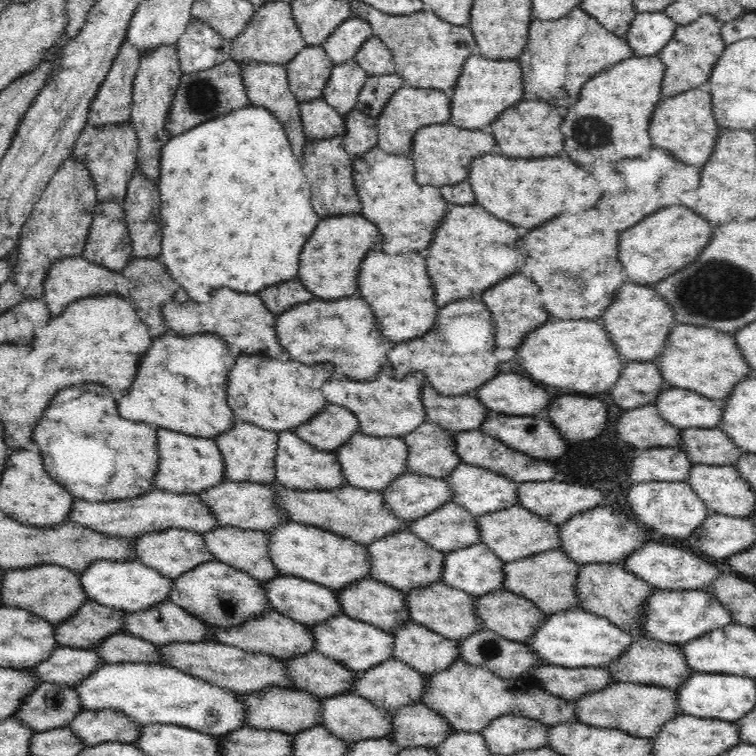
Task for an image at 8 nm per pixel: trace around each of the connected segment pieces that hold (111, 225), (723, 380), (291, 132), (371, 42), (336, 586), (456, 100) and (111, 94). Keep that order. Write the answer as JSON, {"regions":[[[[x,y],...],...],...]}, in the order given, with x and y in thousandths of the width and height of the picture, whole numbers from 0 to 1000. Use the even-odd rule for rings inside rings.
{"regions":[[[[131,265],[124,274],[123,292],[112,317],[110,337],[118,345],[156,361],[177,340],[161,267]]],[[[896,429],[884,442],[877,464],[864,476],[885,512],[914,515],[942,528],[960,526],[975,505],[999,497],[968,440],[934,431]]],[[[331,82],[331,85],[316,85],[320,91],[320,110],[325,115],[325,126],[333,139],[354,144],[364,156],[374,165],[378,172],[381,185],[384,187],[388,202],[398,212],[401,208],[401,194],[406,189],[406,180],[402,176],[397,135],[385,122],[380,94],[377,87],[368,85],[352,85],[347,82]]],[[[495,45],[474,65],[471,81],[489,101],[524,98],[524,87],[516,65]]],[[[381,689],[351,702],[357,713],[357,742],[370,761],[385,761],[429,775],[440,783],[489,765],[489,734],[484,722],[415,694]]],[[[622,73],[614,82],[611,98],[601,114],[601,124],[595,132],[595,163],[608,171],[646,172],[668,143],[693,131],[690,101],[689,89],[683,81]]],[[[169,50],[161,54],[151,83],[148,83],[148,93],[143,99],[130,126],[120,135],[118,148],[118,164],[126,169],[135,169],[135,167],[151,167],[151,164],[169,164],[172,163],[172,149],[175,140],[175,119],[177,119],[177,103],[183,98],[183,87],[185,87],[185,67],[169,54]]]]}

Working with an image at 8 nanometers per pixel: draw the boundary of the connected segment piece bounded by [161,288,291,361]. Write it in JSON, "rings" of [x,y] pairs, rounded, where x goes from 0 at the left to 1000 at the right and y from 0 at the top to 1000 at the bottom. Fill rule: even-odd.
{"rings":[[[288,381],[280,389],[278,399],[262,402],[261,399],[235,401],[222,398],[214,405],[213,414],[218,423],[218,431],[225,434],[225,442],[229,440],[243,446],[257,442],[280,442],[299,452],[310,472],[316,468],[327,468],[373,474],[376,478],[385,476],[385,471],[377,466],[376,459],[369,454],[368,443],[365,443],[364,426],[366,425],[366,417],[356,411],[347,397],[335,389],[315,389],[315,386],[303,381]]]}

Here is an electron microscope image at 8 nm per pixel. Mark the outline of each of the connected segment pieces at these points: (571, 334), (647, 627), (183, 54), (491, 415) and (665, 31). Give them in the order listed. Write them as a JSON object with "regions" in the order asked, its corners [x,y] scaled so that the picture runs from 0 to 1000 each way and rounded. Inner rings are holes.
{"regions":[[[[733,423],[720,426],[710,435],[702,437],[701,442],[696,442],[696,447],[689,456],[683,460],[685,471],[683,479],[696,489],[696,495],[701,497],[704,504],[722,508],[722,511],[733,511],[733,513],[749,513],[749,516],[759,516],[765,520],[788,520],[806,516],[817,503],[828,476],[821,474],[816,467],[813,458],[807,451],[807,443],[794,426],[790,423]]],[[[870,779],[856,792],[852,810],[852,837],[857,845],[906,853],[939,833],[971,825],[966,808],[937,782]]],[[[257,21],[250,26],[246,42],[239,45],[233,60],[238,91],[243,98],[262,98],[267,93],[278,93],[306,77],[307,54],[283,42],[278,33]]],[[[648,544],[643,549],[642,557],[638,557],[638,561],[631,567],[640,574],[657,579],[664,587],[710,607],[739,607],[751,595],[754,587],[751,582],[743,579],[731,558],[728,558],[718,549],[689,552]]],[[[877,16],[841,17],[825,52],[843,75],[865,74],[890,49],[896,34]]]]}

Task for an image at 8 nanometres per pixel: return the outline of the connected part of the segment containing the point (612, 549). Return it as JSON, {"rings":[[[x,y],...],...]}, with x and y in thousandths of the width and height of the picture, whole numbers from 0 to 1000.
{"rings":[[[786,671],[759,680],[747,692],[737,694],[739,701],[742,730],[765,746],[823,746],[839,728],[862,717],[858,702],[841,688],[810,671]]]}

